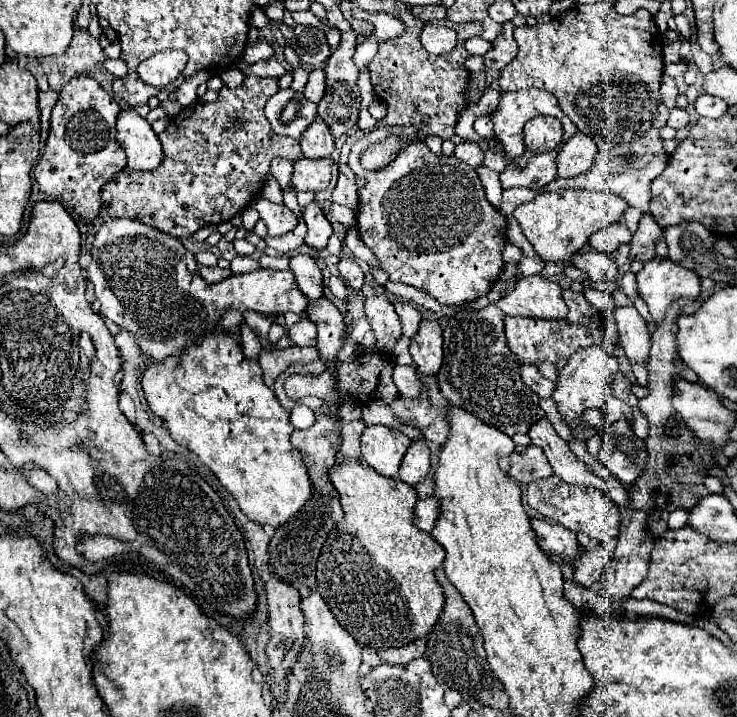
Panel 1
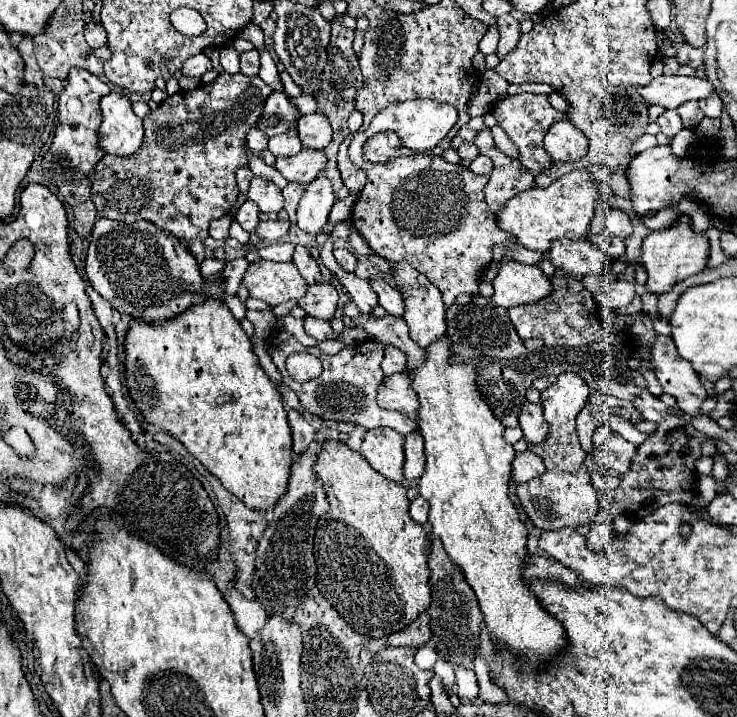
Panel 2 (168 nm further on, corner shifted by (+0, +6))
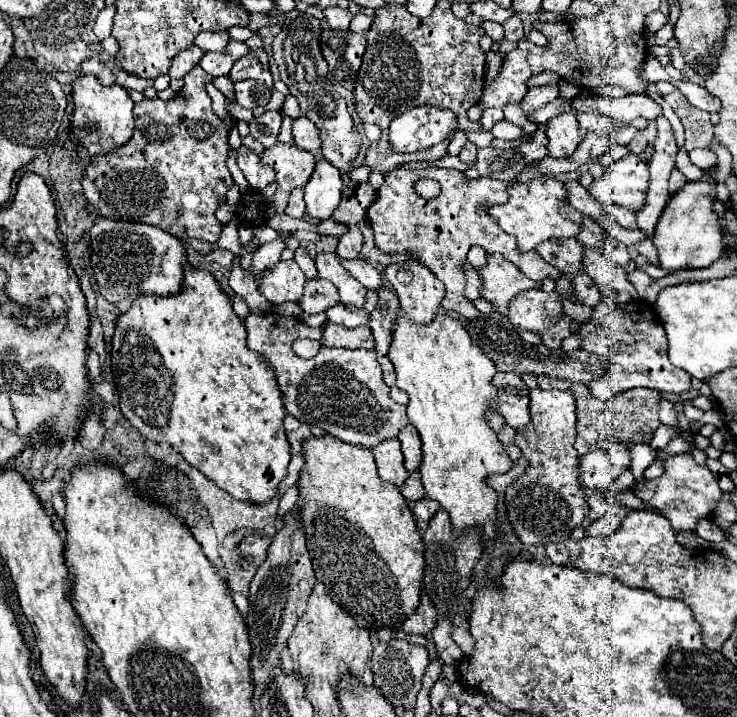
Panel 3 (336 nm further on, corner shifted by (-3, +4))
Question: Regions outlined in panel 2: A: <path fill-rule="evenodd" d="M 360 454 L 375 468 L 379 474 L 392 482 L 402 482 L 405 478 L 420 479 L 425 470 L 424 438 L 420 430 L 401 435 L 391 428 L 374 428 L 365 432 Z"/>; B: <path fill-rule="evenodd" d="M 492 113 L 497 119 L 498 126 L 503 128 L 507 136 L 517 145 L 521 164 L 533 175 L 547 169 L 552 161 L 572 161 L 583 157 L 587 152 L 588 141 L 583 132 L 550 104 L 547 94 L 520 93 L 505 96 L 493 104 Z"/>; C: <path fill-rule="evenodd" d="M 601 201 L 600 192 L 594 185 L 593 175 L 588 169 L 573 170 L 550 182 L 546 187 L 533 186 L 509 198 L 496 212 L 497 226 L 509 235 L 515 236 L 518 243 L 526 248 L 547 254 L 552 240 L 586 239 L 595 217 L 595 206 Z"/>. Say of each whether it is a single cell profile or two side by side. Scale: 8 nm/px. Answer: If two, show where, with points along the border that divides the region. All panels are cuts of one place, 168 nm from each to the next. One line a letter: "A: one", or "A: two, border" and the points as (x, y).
A: two, border (404, 435), (402, 444), (404, 455), (402, 470), (404, 477)
B: two, border (565, 116), (556, 120), (547, 129), (543, 138), (542, 148), (552, 160)
C: one

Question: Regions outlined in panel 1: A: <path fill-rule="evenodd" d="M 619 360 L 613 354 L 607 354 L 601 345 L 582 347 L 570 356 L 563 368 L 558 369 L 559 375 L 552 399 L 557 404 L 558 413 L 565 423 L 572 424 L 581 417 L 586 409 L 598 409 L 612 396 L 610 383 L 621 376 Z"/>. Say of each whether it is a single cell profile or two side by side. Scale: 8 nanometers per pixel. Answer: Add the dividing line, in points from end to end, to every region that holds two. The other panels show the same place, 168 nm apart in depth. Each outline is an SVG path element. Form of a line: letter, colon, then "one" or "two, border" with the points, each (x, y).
A: one

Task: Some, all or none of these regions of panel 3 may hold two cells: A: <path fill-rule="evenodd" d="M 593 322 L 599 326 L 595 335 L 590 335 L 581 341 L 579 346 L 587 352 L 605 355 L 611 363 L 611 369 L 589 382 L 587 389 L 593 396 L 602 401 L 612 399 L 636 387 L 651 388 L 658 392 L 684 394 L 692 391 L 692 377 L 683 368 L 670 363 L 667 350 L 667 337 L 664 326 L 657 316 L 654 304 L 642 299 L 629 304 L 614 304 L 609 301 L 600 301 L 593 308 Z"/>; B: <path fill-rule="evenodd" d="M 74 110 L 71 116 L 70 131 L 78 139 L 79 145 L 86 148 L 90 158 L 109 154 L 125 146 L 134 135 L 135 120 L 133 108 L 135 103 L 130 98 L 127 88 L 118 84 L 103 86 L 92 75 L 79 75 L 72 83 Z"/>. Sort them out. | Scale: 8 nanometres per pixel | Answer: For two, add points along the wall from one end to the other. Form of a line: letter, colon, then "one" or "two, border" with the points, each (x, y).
A: one
B: one

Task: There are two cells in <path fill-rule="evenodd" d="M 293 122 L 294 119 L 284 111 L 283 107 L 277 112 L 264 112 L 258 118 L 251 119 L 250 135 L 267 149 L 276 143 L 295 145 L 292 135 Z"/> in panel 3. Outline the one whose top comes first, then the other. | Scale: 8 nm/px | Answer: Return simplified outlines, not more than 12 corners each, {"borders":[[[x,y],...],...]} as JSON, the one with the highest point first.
{"borders":[[[280,108],[282,123],[277,143],[295,145],[294,119]],[[280,111],[249,123],[250,135],[268,149],[277,143]]]}

